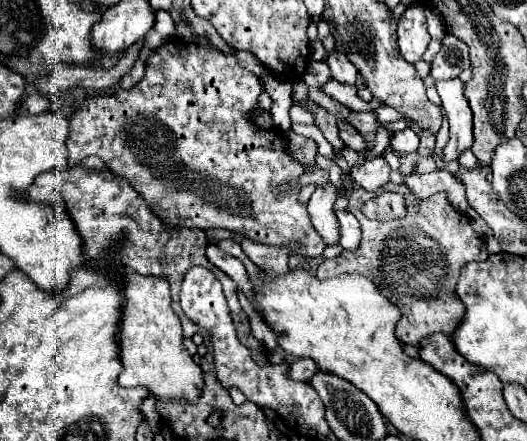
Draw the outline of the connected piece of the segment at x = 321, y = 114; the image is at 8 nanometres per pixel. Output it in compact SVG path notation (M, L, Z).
M315 105L311 109L313 117L315 117L315 125L323 131L325 139L335 147L335 151L341 151L343 149L343 141L339 139L339 131L337 131L337 123L335 123L335 117L329 115L321 105Z

